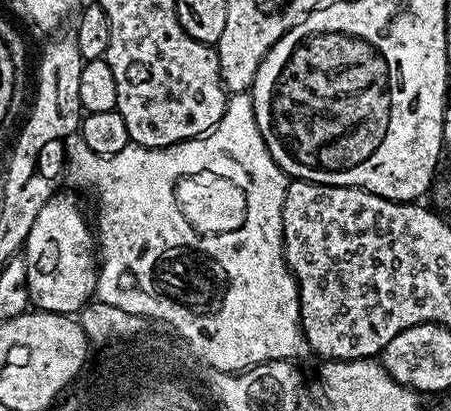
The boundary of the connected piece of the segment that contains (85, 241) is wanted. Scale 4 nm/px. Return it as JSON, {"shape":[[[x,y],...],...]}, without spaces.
{"shape":[[[55,196],[35,216],[35,224],[31,224],[31,232],[23,247],[23,257],[27,264],[27,288],[29,301],[38,311],[46,314],[76,315],[84,309],[97,293],[97,275],[99,273],[99,254],[95,249],[95,234],[91,222],[85,219],[83,211],[77,207],[73,198]]]}

